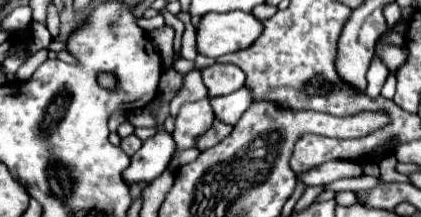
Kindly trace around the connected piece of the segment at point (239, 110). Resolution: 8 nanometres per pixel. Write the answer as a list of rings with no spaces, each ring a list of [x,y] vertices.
[[[242,86],[238,92],[232,92],[228,96],[216,96],[210,98],[210,104],[214,108],[214,114],[218,120],[226,122],[226,124],[236,124],[238,118],[248,110],[248,106],[252,104],[252,92]]]

